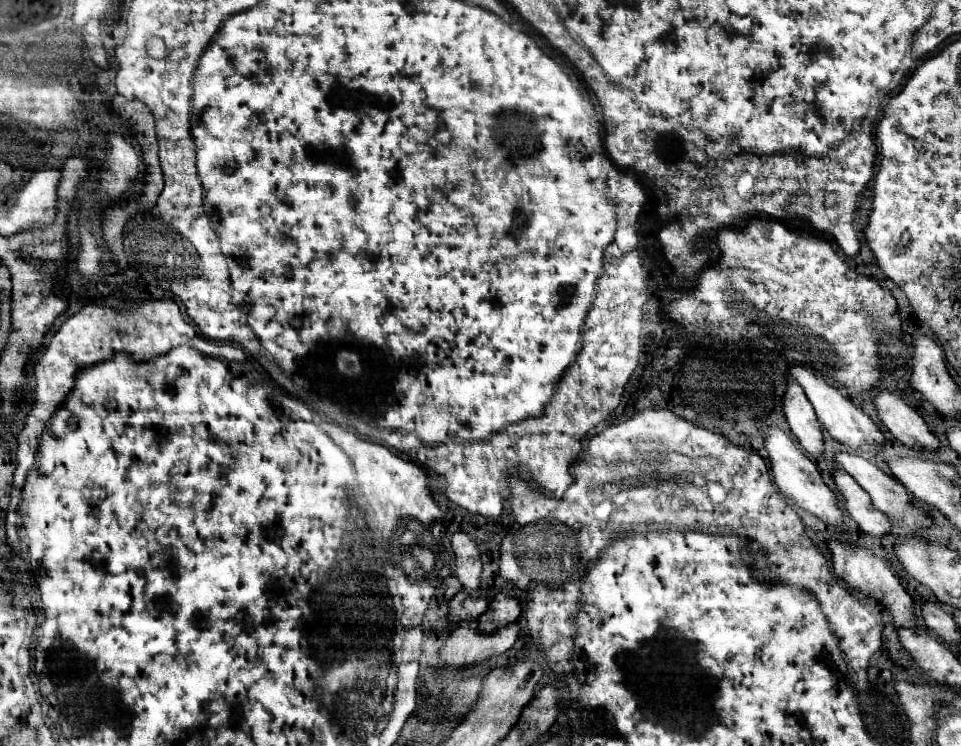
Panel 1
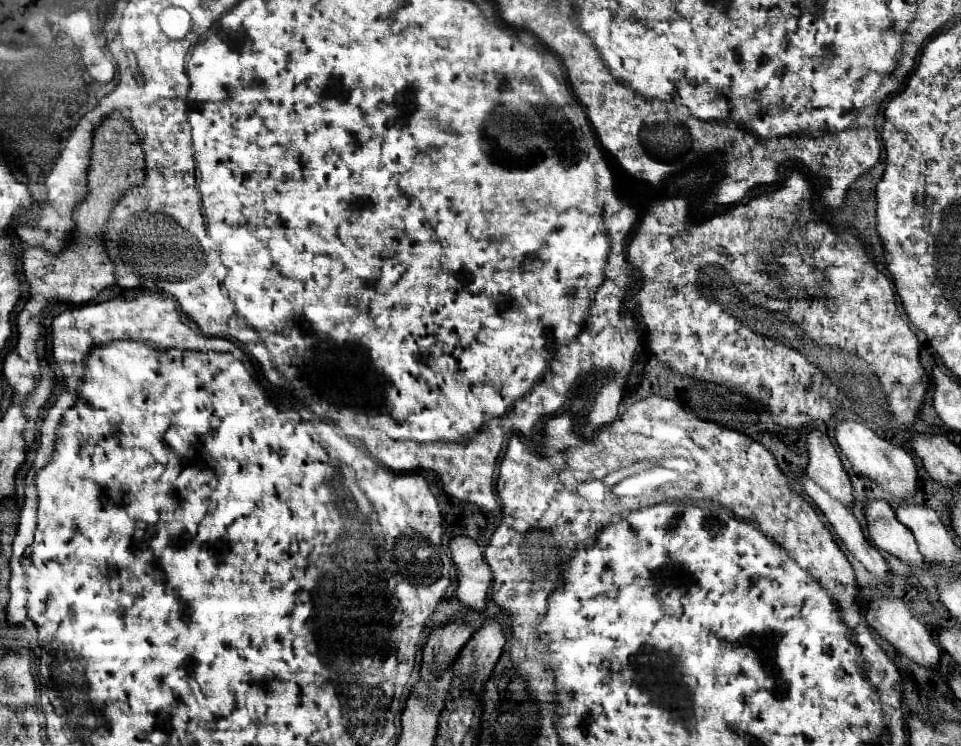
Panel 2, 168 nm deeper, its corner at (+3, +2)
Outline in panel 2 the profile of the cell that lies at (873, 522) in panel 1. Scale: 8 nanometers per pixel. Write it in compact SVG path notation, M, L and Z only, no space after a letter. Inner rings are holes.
M866 497L864 517L868 523L868 533L878 549L892 553L908 565L922 565L924 557L918 551L914 535L902 523L898 523L890 503L882 499Z

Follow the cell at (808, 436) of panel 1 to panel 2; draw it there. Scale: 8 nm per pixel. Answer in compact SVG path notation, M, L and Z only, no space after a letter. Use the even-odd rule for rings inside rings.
M812 429L806 435L806 449L808 449L808 469L806 473L832 497L842 501L844 505L852 505L852 485L850 479L832 447L828 435L820 429Z

